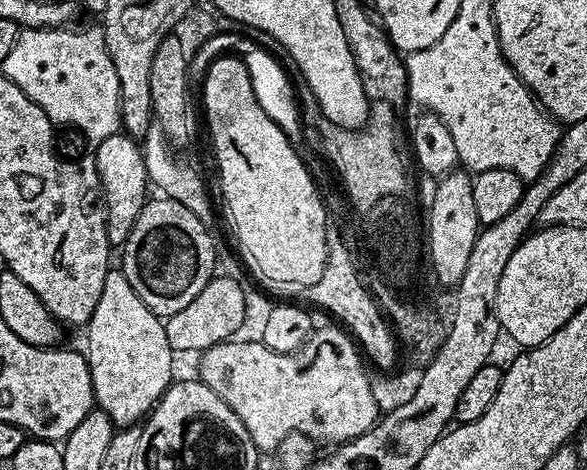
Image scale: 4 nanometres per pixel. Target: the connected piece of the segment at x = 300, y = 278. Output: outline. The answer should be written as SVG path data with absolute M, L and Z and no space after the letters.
M227 53L215 60L200 86L200 103L204 108L205 126L206 123L210 126L210 139L214 142L214 159L222 178L222 199L230 210L238 243L254 262L255 269L274 283L295 283L298 289L320 281L326 268L327 204L318 196L315 176L293 152L285 133L260 107L249 71L241 58Z

